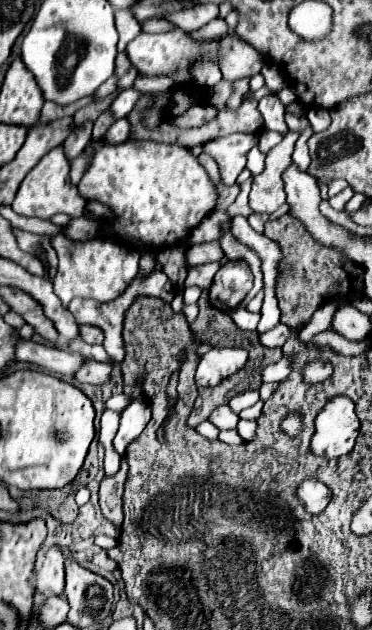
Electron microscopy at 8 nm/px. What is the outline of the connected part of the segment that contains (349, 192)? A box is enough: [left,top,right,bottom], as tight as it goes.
[330,186,354,210]

